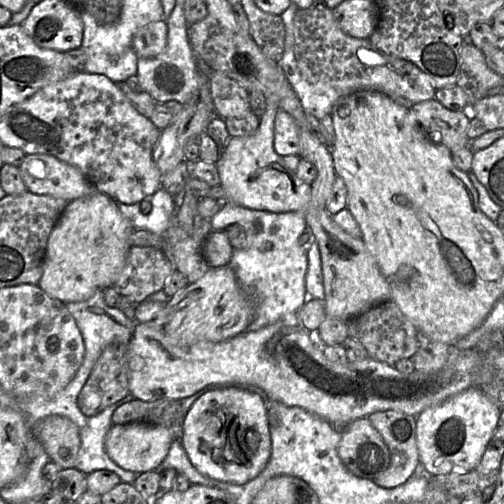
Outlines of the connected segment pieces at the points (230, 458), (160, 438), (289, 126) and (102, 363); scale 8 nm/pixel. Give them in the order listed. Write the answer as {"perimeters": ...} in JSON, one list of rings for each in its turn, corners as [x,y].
{"perimeters":[[[[242,386],[210,388],[190,407],[181,443],[201,473],[224,482],[246,483],[265,468],[272,453],[267,401]]],[[[128,423],[113,425],[108,431],[104,447],[108,456],[120,467],[135,473],[155,470],[165,459],[173,437],[170,431],[161,425],[148,423]]],[[[279,109],[274,121],[274,148],[280,156],[301,155],[301,139],[294,118]]],[[[112,343],[98,357],[77,404],[86,416],[92,416],[129,393],[128,344]]]]}

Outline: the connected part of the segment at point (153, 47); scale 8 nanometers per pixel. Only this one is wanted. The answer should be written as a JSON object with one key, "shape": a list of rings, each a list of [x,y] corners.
{"shape":[[[166,20],[152,21],[139,27],[133,36],[133,49],[138,58],[153,58],[167,46]]]}

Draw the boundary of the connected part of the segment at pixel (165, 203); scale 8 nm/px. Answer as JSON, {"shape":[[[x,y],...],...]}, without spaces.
{"shape":[[[160,188],[151,198],[151,211],[143,214],[140,204],[118,203],[121,213],[130,220],[136,228],[148,230],[164,237],[168,228],[174,223],[176,203],[172,195]]]}

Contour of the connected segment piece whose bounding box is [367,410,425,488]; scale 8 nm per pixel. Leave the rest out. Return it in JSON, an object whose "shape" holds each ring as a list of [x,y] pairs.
{"shape":[[[386,410],[372,413],[367,416],[380,433],[390,452],[390,464],[378,477],[372,479],[378,486],[394,488],[404,484],[416,473],[425,473],[420,465],[417,447],[416,416],[402,413],[401,411]]]}

